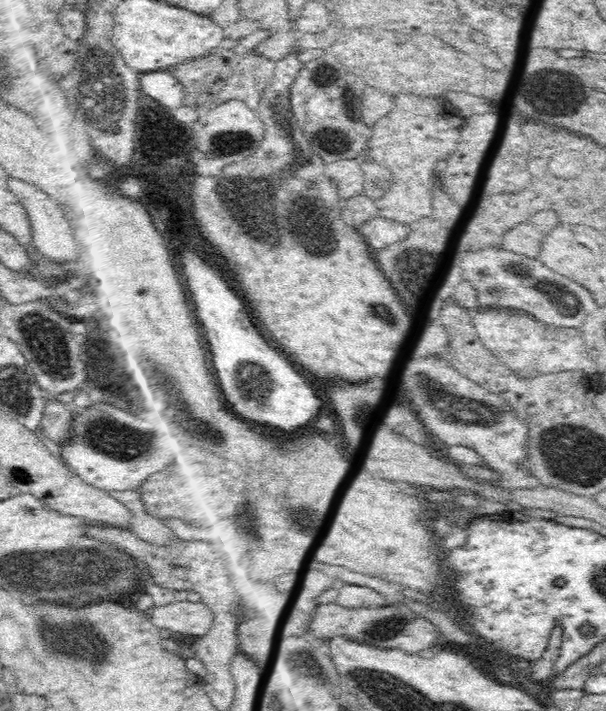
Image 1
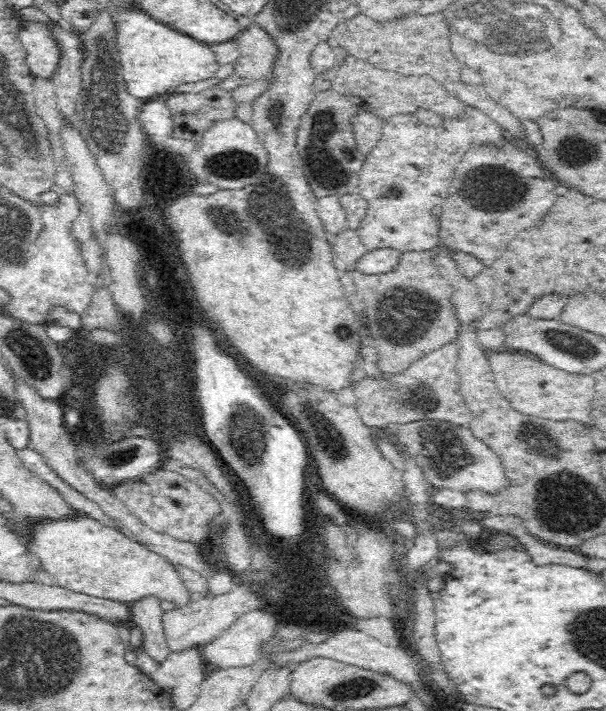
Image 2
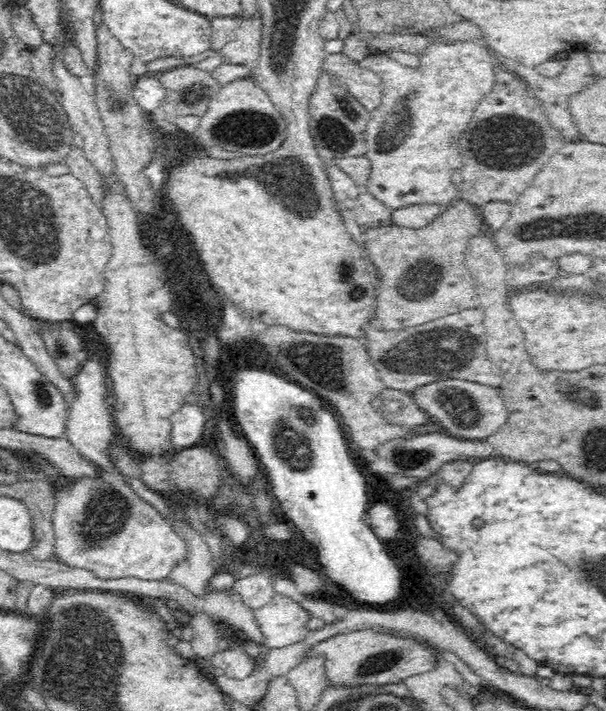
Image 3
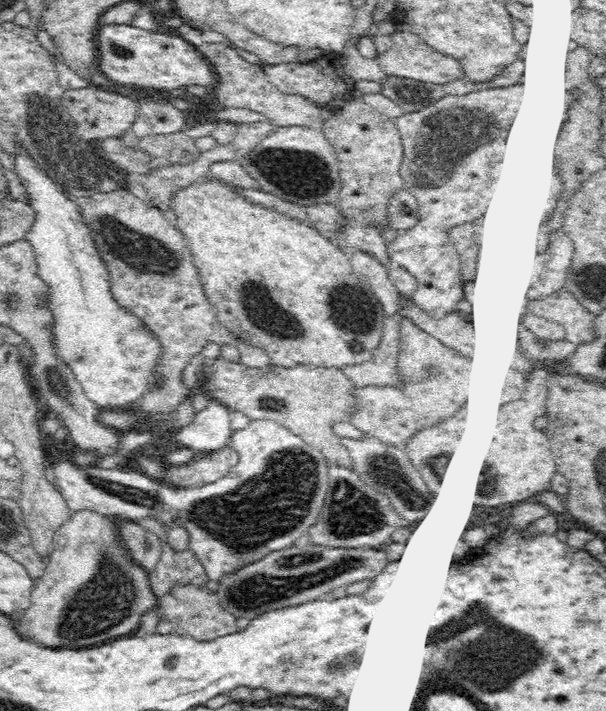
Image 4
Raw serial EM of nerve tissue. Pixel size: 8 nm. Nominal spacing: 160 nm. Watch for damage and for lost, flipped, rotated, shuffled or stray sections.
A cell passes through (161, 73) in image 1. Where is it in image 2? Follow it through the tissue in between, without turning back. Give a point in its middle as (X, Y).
(155, 119)

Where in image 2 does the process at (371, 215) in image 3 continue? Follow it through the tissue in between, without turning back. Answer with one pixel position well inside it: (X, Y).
(347, 248)

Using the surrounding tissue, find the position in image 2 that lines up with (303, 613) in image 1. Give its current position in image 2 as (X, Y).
(286, 647)

